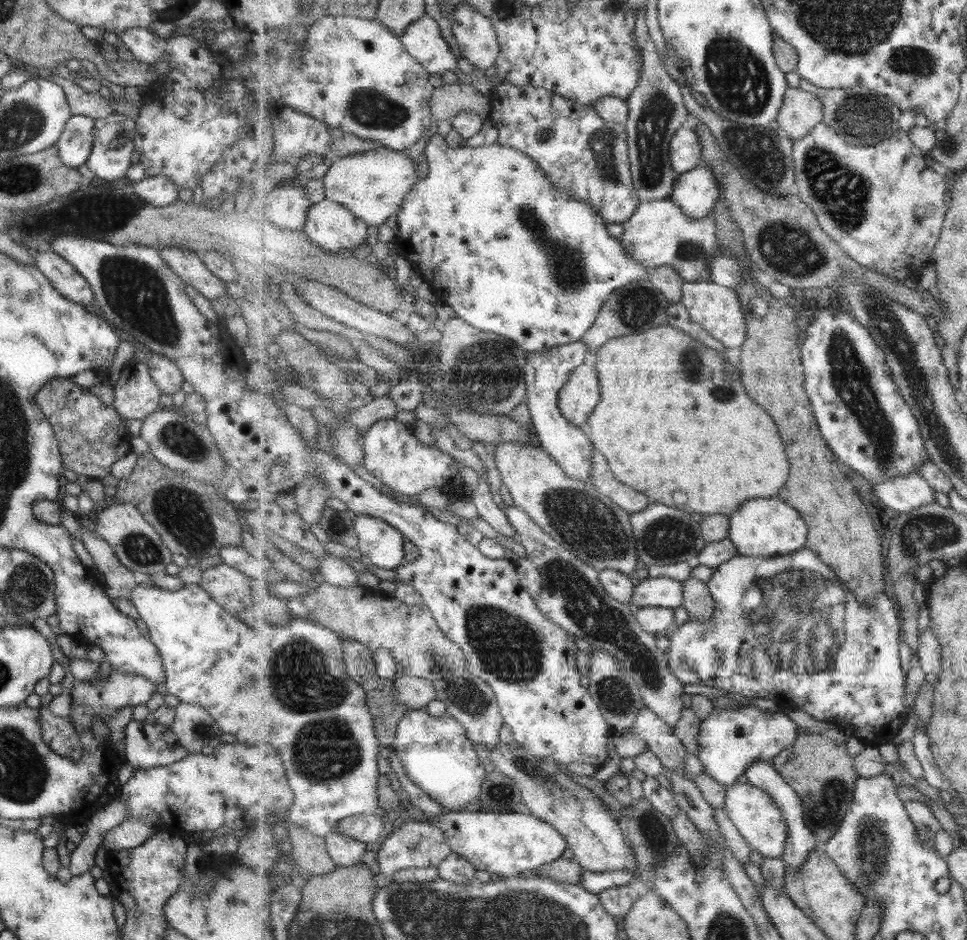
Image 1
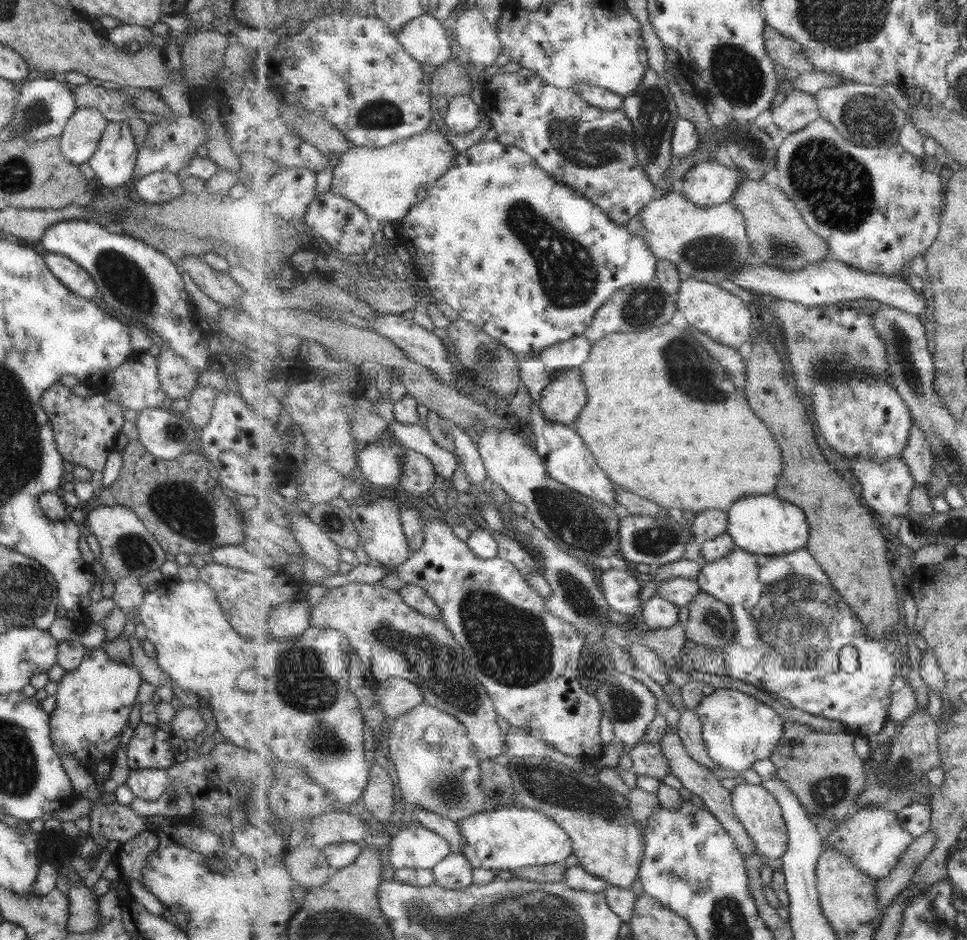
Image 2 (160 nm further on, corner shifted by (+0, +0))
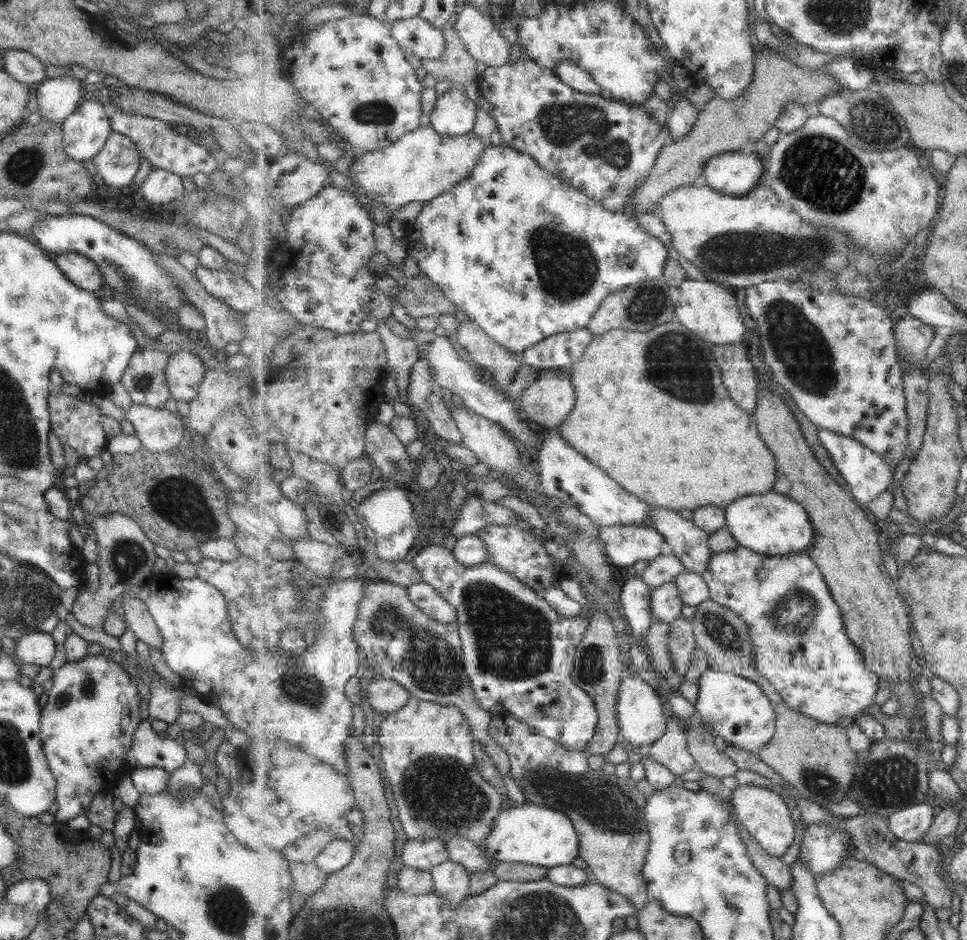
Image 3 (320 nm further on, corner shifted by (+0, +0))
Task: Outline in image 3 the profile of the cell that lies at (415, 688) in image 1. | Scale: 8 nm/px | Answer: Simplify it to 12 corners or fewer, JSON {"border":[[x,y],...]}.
{"border":[[379,678],[368,684],[368,702],[392,713],[409,702],[399,681]]}

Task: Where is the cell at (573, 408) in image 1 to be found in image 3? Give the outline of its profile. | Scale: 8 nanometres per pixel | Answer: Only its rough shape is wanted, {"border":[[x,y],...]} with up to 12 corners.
{"border":[[545,369],[519,399],[529,421],[556,430],[577,402],[571,372]]}

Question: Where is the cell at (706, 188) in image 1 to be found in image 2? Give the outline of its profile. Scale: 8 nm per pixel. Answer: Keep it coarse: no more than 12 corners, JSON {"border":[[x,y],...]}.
{"border":[[704,159],[679,189],[699,206],[731,202],[747,174]]}

